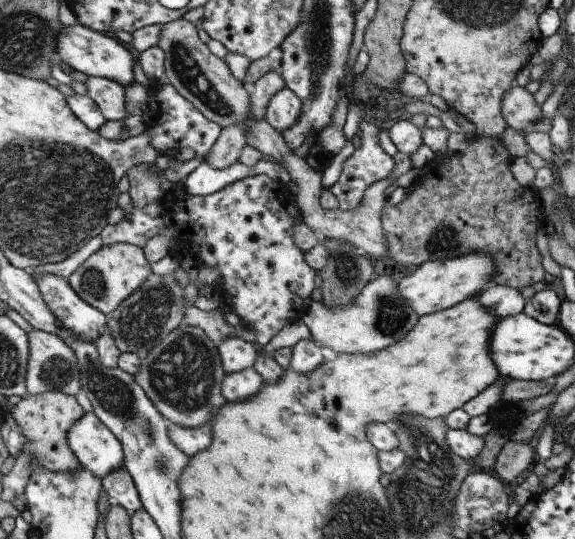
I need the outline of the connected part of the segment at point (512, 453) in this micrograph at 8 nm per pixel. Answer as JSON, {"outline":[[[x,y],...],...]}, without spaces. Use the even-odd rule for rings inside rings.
{"outline":[[[508,439],[495,458],[494,475],[507,483],[521,479],[534,466],[533,457],[536,457],[535,447],[530,447],[530,440],[518,442]]]}

